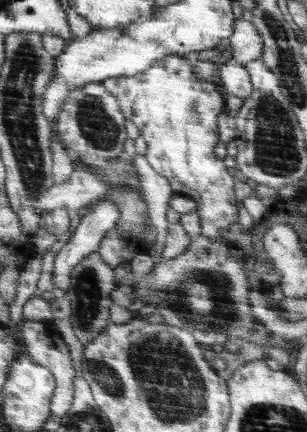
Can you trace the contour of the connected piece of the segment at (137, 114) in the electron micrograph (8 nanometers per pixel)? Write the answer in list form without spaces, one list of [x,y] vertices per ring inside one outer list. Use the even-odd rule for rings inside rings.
[[[172,54],[159,60],[153,68],[137,76],[120,76],[107,79],[103,82],[108,89],[121,101],[123,113],[127,119],[133,121],[142,132],[148,144],[146,157],[152,167],[171,181],[173,193],[181,193],[197,202],[197,213],[201,225],[201,235],[223,242],[222,230],[229,230],[230,224],[237,222],[237,206],[233,202],[233,178],[227,172],[223,160],[215,156],[215,146],[219,140],[217,132],[217,116],[225,113],[224,88],[219,88],[211,79],[197,78],[193,74],[193,66],[181,58],[181,55]]]

